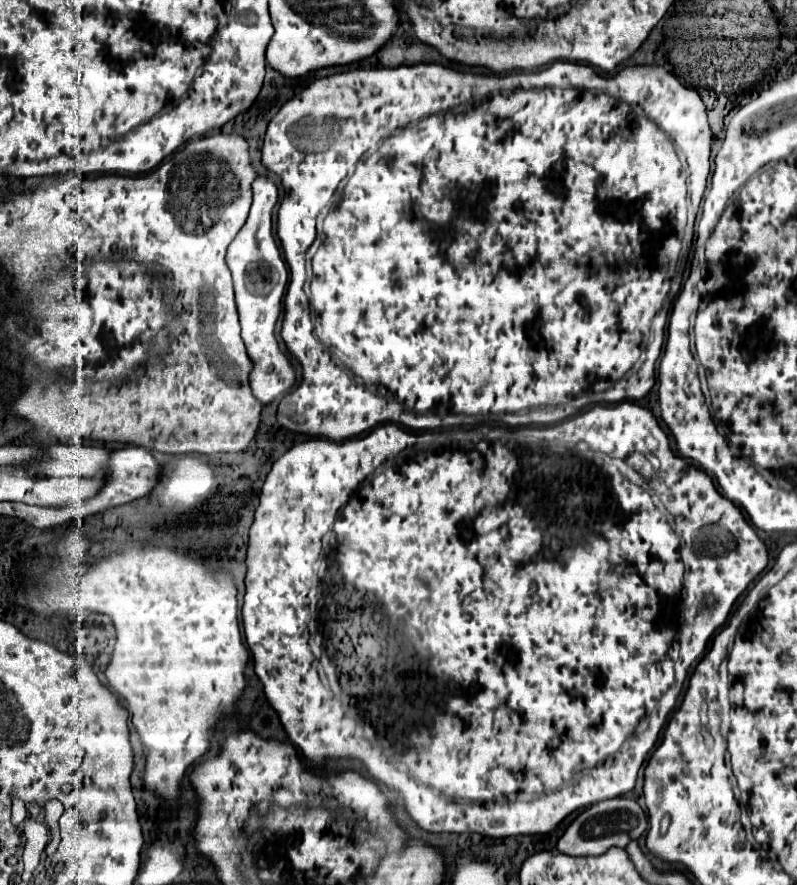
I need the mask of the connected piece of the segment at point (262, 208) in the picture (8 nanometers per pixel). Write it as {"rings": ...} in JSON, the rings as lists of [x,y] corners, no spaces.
{"rings":[[[257,178],[253,182],[253,204],[249,218],[237,238],[227,248],[227,266],[233,274],[235,284],[235,302],[241,320],[241,338],[247,348],[247,356],[253,362],[253,370],[249,374],[249,384],[253,388],[253,396],[261,404],[269,404],[273,398],[285,394],[295,384],[295,370],[289,358],[281,352],[279,342],[275,338],[275,322],[281,312],[281,301],[287,286],[287,266],[279,254],[279,246],[271,228],[271,214],[274,212],[279,192],[271,178]]]}

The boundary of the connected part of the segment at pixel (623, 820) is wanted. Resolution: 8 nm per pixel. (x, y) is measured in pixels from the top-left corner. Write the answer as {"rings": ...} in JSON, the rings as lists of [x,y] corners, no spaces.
{"rings":[[[611,798],[597,802],[583,810],[559,838],[557,848],[571,856],[599,856],[613,846],[625,848],[631,840],[637,840],[647,828],[647,816],[643,808],[631,798]]]}

